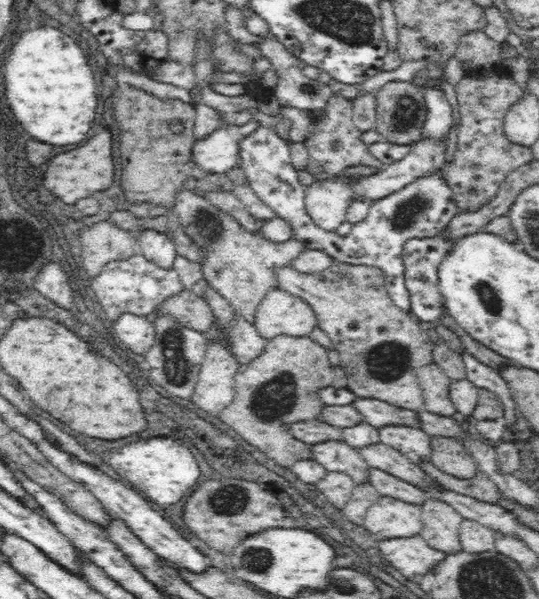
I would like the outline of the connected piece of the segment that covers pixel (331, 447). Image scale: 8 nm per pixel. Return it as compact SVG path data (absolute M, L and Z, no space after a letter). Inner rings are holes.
M343 440L323 441L310 446L313 459L324 466L328 472L348 474L356 485L368 482L369 466L356 448Z

